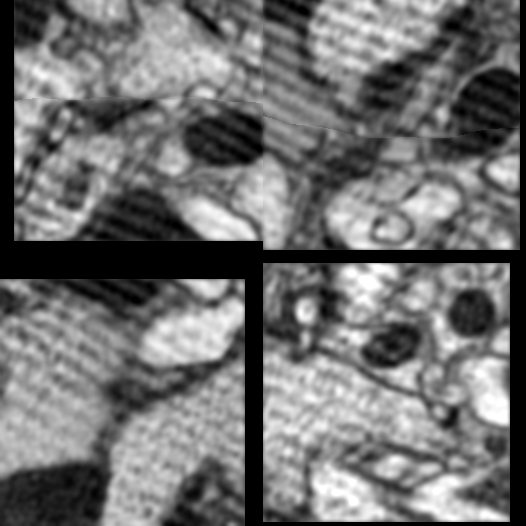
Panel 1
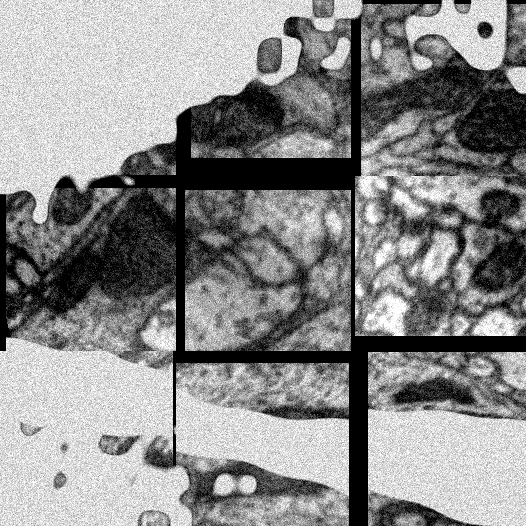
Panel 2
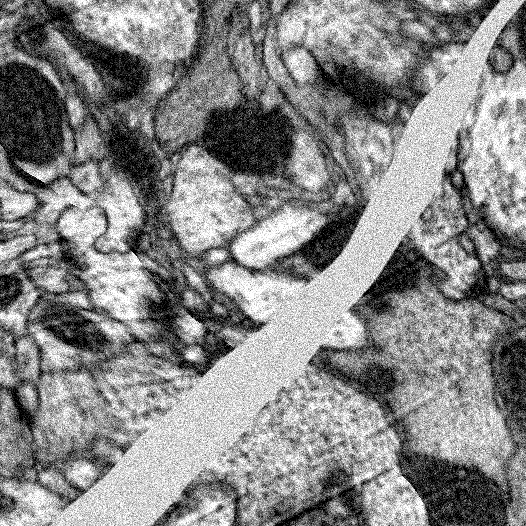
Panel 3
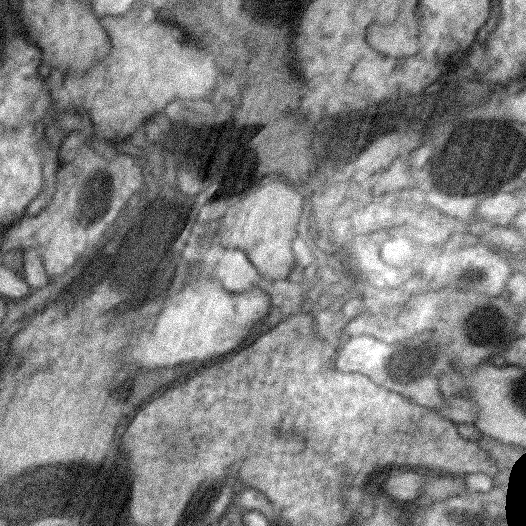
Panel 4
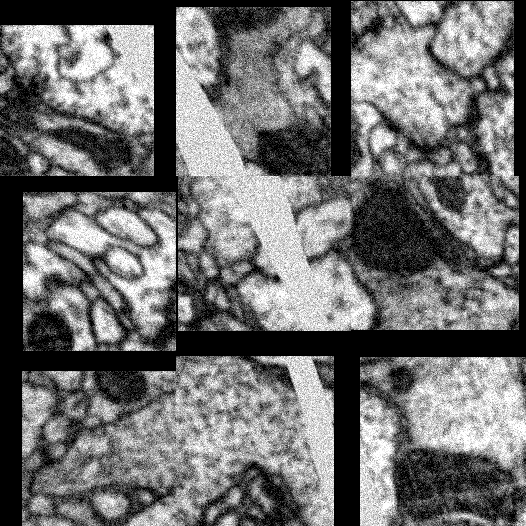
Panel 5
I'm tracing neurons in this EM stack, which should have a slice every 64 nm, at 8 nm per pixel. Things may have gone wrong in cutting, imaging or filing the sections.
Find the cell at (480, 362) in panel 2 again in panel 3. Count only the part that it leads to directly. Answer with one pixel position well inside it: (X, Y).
(1, 372)

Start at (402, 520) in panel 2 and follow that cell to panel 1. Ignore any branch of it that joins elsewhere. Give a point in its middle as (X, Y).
(390, 468)

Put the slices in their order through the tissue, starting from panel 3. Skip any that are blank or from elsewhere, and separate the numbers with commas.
3, 1, 5, 4, 2

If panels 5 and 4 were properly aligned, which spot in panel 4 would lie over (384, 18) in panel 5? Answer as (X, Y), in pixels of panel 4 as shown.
(155, 10)

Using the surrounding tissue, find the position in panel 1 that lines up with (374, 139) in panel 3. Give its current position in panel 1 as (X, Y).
(103, 145)

